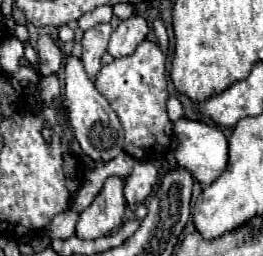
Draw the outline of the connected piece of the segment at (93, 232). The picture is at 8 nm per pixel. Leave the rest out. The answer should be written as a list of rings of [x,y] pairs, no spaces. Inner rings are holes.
[[[107,178],[99,196],[79,214],[75,236],[81,240],[95,240],[99,236],[105,236],[121,226],[123,212],[123,180]]]

